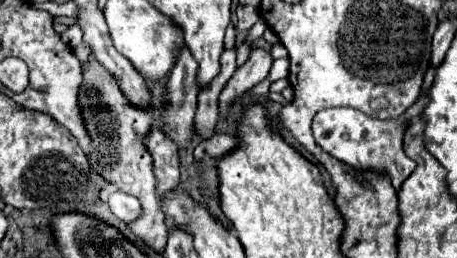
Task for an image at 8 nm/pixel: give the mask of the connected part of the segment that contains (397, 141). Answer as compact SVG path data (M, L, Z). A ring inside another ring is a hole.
M423 94L411 106L411 110L407 110L407 114L403 114L401 118L395 118L395 120L369 118L363 112L353 110L353 108L329 108L329 110L323 110L315 116L313 134L315 134L317 144L323 146L323 150L327 150L335 158L351 164L353 168L385 170L391 176L393 188L397 191L403 182L411 176L411 172L415 170L415 162L411 158L407 158L403 152L403 132L405 132L403 126L407 120L419 116L421 110L427 106L427 102L429 102L429 98L427 98L427 94Z

